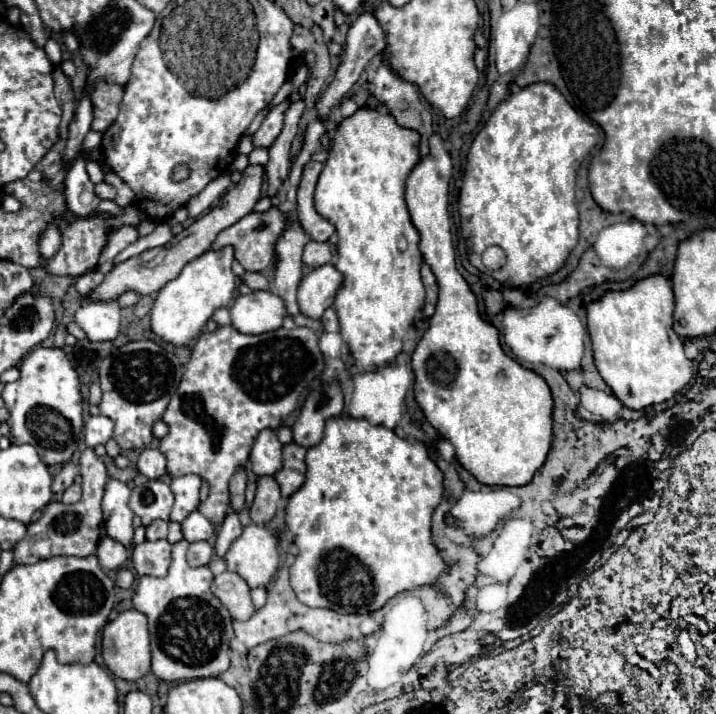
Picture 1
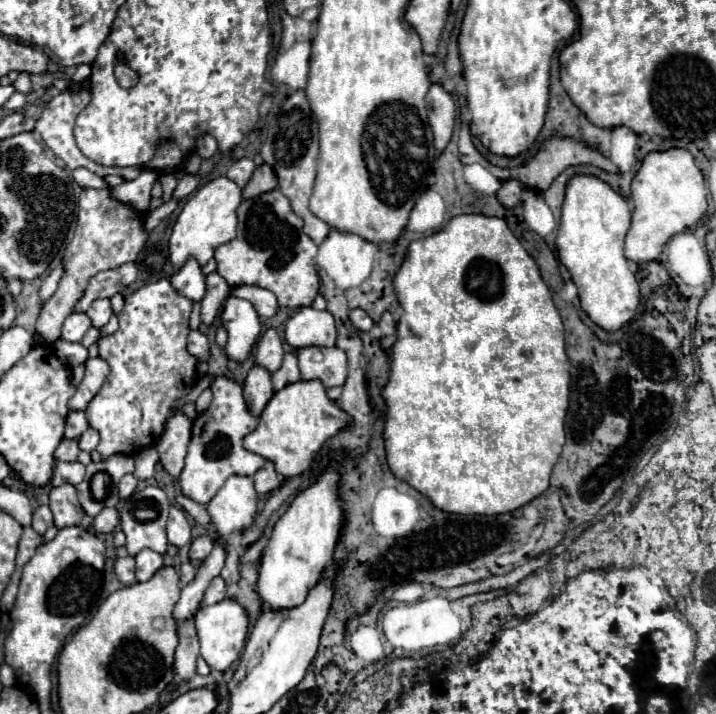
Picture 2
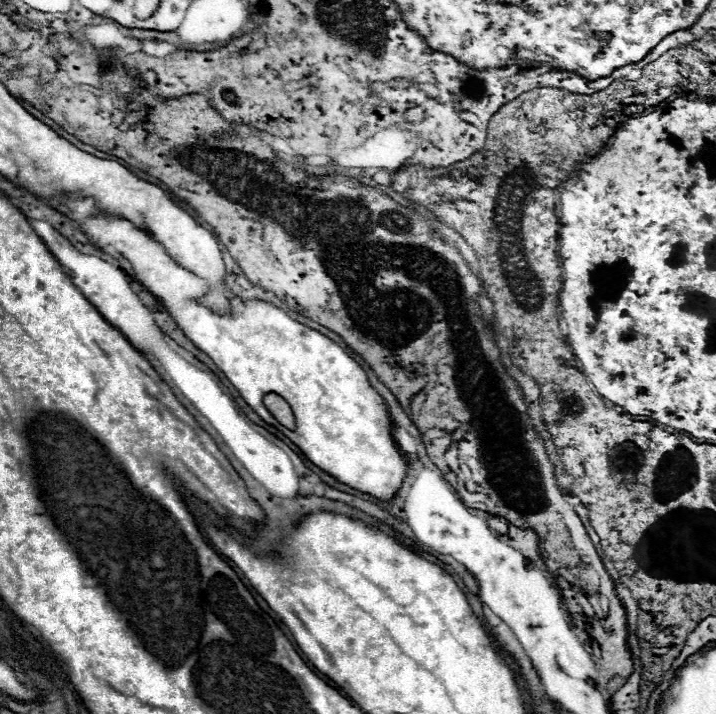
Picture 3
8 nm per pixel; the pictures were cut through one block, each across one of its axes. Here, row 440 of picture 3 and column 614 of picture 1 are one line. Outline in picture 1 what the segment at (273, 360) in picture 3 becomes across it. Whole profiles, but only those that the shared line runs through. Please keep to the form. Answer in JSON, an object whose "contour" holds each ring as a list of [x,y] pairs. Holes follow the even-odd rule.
{"contour":[[[656,274],[656,276],[648,276],[640,282],[636,282],[630,290],[626,292],[606,292],[598,302],[592,302],[588,306],[588,334],[590,334],[590,340],[592,340],[592,348],[594,348],[594,362],[596,362],[596,368],[600,372],[600,376],[604,378],[604,382],[610,386],[610,390],[614,392],[614,396],[630,410],[644,410],[652,404],[660,404],[660,402],[666,402],[670,400],[672,396],[676,396],[688,382],[690,378],[693,378],[692,362],[686,358],[684,354],[684,340],[672,330],[672,312],[674,312],[674,294],[671,287],[671,282],[668,278]]]}

